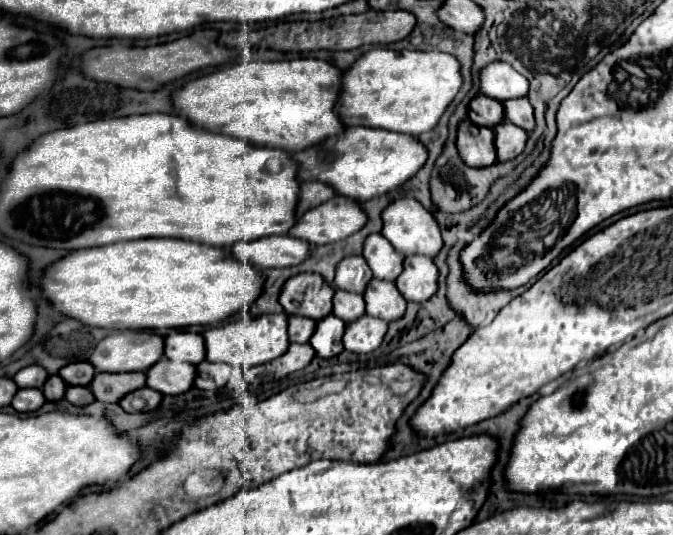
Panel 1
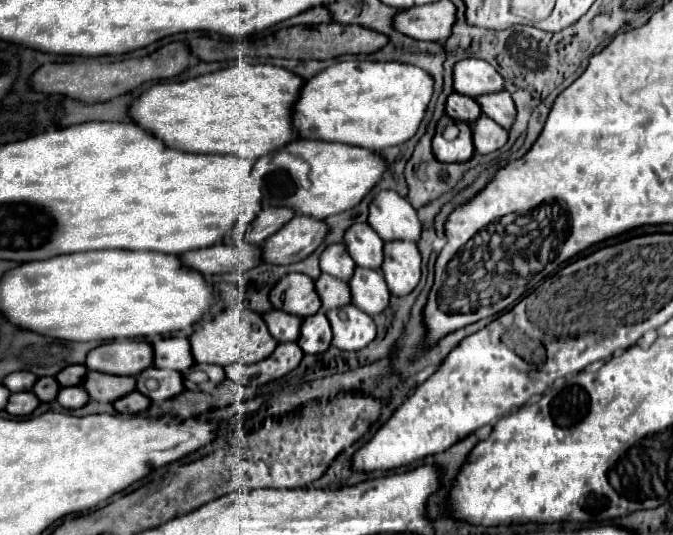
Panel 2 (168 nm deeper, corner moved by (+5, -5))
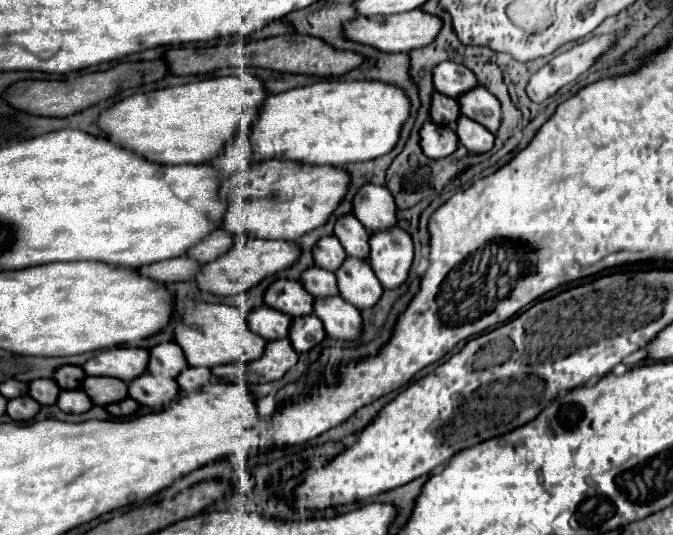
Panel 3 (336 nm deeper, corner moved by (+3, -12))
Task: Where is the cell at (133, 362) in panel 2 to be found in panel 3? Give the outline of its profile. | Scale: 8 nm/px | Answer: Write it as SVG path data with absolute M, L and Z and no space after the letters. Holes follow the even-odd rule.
M111 348L89 358L83 364L87 376L113 376L125 382L141 376L147 370L149 352L145 348Z

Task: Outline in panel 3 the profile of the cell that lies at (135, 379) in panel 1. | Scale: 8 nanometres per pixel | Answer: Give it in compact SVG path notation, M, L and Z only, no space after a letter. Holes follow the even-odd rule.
M87 376L81 388L83 392L87 392L87 396L95 406L109 406L113 402L127 398L127 384L123 380Z

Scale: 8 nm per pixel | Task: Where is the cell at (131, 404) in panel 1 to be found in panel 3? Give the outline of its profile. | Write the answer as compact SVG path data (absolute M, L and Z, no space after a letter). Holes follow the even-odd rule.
M127 398L127 400L121 400L119 404L107 406L107 410L109 410L109 414L113 414L117 418L127 418L127 416L133 416L139 410L139 404L135 400Z

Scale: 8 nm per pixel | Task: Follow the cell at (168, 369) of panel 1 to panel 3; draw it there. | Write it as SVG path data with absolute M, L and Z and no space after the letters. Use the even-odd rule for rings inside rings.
M149 372L129 382L129 396L141 406L161 406L171 402L179 394L179 386L171 378L155 378Z

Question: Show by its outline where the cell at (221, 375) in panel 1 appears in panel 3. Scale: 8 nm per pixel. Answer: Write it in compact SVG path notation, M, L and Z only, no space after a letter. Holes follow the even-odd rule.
M187 368L187 372L181 372L177 376L177 382L185 392L191 392L209 384L211 378L213 378L213 372L209 368Z

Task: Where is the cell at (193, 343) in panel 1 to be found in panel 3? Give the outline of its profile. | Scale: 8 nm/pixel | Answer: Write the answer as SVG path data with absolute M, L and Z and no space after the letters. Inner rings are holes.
M175 342L157 344L149 350L149 354L151 354L151 360L149 360L147 372L151 374L163 374L169 378L177 378L185 368L189 368L181 346Z

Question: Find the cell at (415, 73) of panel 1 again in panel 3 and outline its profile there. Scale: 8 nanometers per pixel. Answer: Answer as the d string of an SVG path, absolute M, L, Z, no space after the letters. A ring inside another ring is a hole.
M321 80L303 88L293 88L281 94L271 94L267 104L263 104L263 112L251 130L251 136L241 138L237 136L231 142L223 156L215 158L211 164L219 168L221 176L231 176L237 170L244 170L259 160L269 158L283 158L283 160L299 160L307 164L335 164L345 166L351 162L365 162L375 160L395 148L399 142L399 134L403 124L411 116L411 100L403 88L391 82L379 80Z

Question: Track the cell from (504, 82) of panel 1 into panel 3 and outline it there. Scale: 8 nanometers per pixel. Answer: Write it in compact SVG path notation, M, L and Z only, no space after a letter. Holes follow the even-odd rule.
M441 62L433 70L433 84L435 84L435 90L437 92L441 92L445 96L451 96L451 98L459 98L465 92L469 92L471 88L477 88L479 86L479 80L463 64Z

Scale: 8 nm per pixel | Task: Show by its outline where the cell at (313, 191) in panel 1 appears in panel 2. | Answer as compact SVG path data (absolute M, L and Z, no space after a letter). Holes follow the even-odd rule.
M265 207L257 217L251 221L249 231L243 235L243 243L259 245L269 235L273 235L281 225L285 225L289 219L293 219L295 213L291 209L279 209L279 207Z

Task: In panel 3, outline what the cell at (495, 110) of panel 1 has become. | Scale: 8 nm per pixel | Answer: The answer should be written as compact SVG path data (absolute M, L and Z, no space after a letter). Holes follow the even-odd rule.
M439 92L433 94L433 102L431 102L431 120L439 126L453 126L461 116L461 108L459 102L443 96Z

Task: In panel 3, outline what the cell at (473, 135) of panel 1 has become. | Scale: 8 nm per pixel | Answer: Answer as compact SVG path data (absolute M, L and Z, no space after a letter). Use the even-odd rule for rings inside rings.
M427 120L421 128L421 148L427 158L433 158L433 160L447 158L459 148L459 138L453 128L447 126L439 132L439 126Z

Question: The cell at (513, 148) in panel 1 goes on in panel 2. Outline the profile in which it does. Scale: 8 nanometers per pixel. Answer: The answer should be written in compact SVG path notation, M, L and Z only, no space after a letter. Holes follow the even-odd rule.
M481 115L473 125L471 125L471 131L473 131L473 147L477 153L481 155L487 155L487 153L493 153L497 151L499 147L505 145L507 141L507 131L501 129L501 125L493 123L489 117Z

